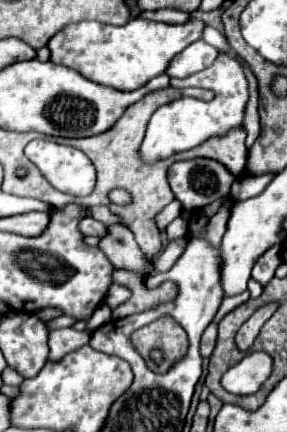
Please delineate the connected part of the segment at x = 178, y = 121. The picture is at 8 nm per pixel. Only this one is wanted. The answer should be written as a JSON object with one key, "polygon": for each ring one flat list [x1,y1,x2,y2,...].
{"polygon":[[219,55,215,63,195,75,189,75,185,79,171,79,171,83,195,83,195,87,207,87,215,93,211,101,199,101,193,97,181,97,177,101,171,101,167,105,161,105,147,123,145,139,139,147,141,159,145,163,155,163,159,159,171,157,173,153,179,153,183,149,191,149,201,145,205,139,213,135,223,135,231,127,237,127,243,123,243,111,247,103,247,79,243,75,243,69,239,63,235,63,229,55]]}

